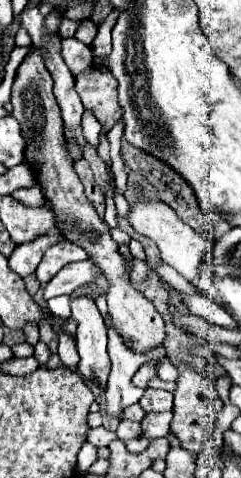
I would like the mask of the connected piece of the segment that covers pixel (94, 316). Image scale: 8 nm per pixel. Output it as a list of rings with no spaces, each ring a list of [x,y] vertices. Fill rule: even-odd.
[[[80,295],[70,301],[72,319],[76,319],[76,347],[80,353],[78,371],[100,387],[106,387],[110,359],[106,351],[106,325],[92,297]]]

